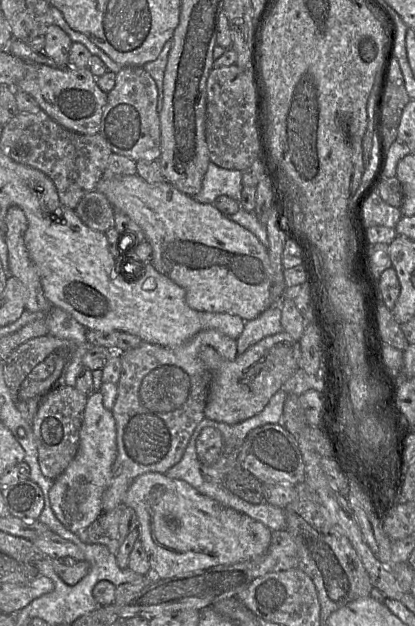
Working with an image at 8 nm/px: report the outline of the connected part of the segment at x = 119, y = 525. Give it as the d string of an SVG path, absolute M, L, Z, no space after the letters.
M121 503L115 509L103 512L87 528L78 532L77 536L86 544L102 544L116 555L121 544L130 532L139 528L135 511Z

